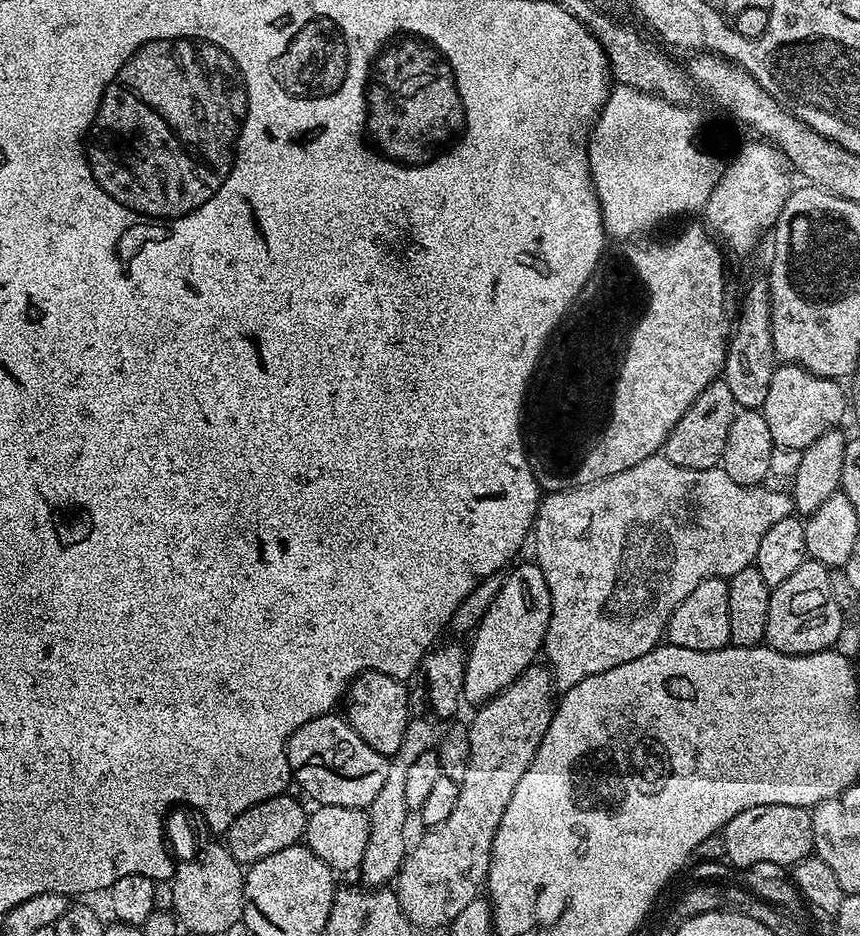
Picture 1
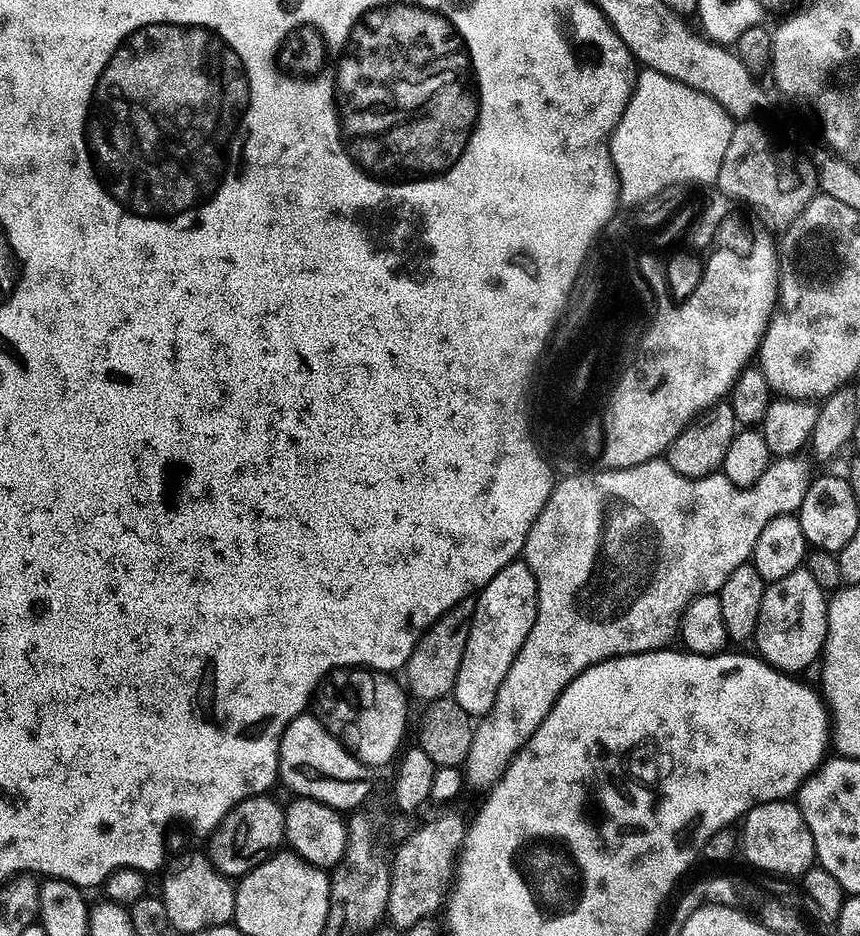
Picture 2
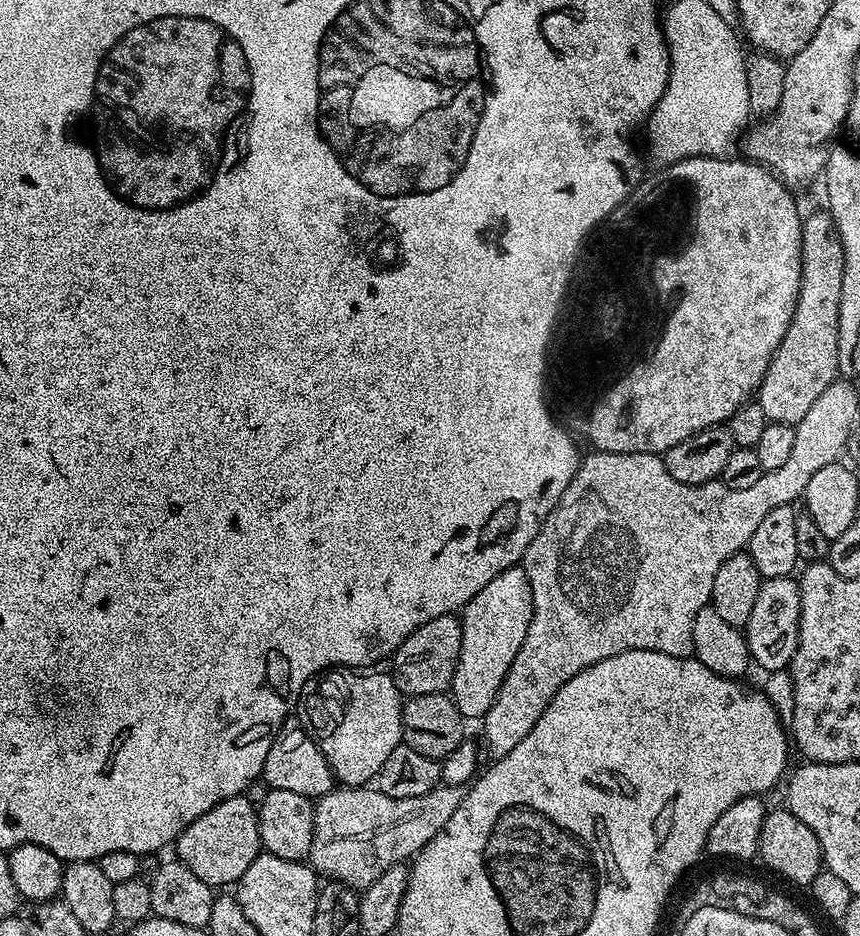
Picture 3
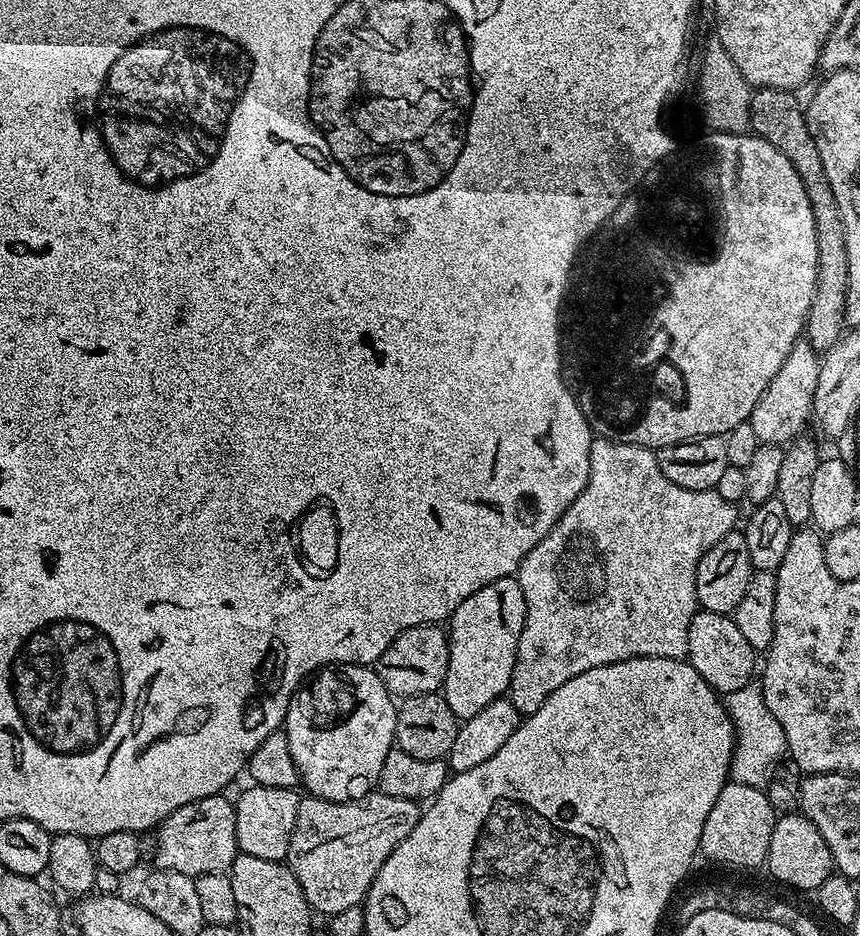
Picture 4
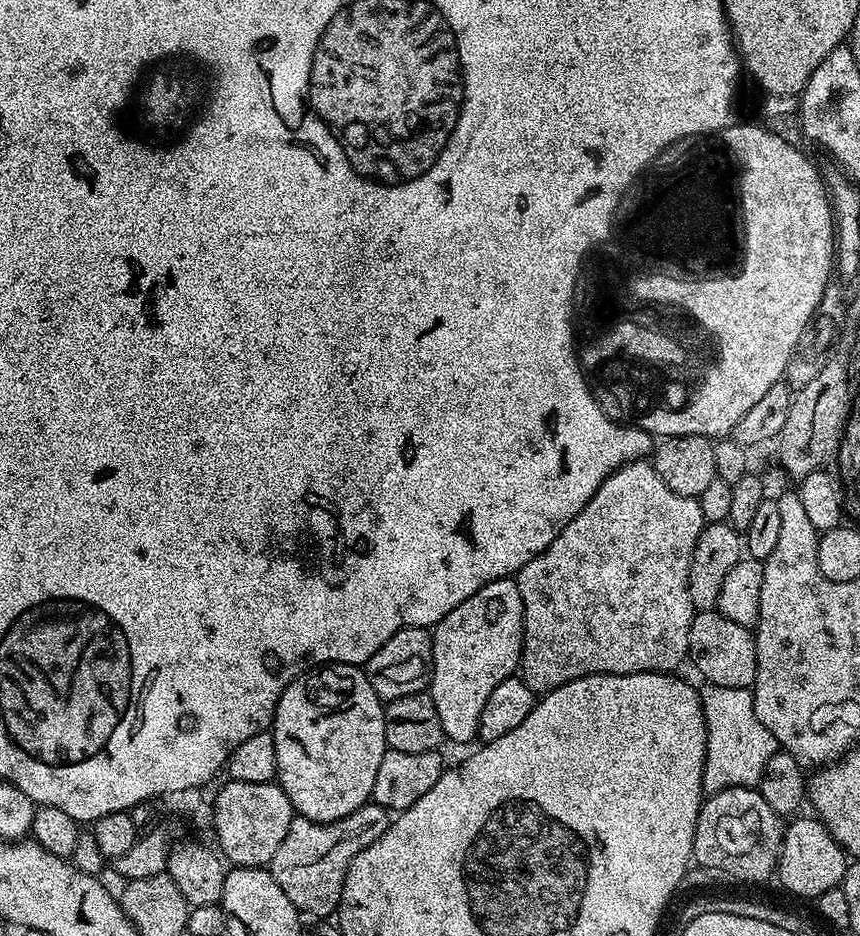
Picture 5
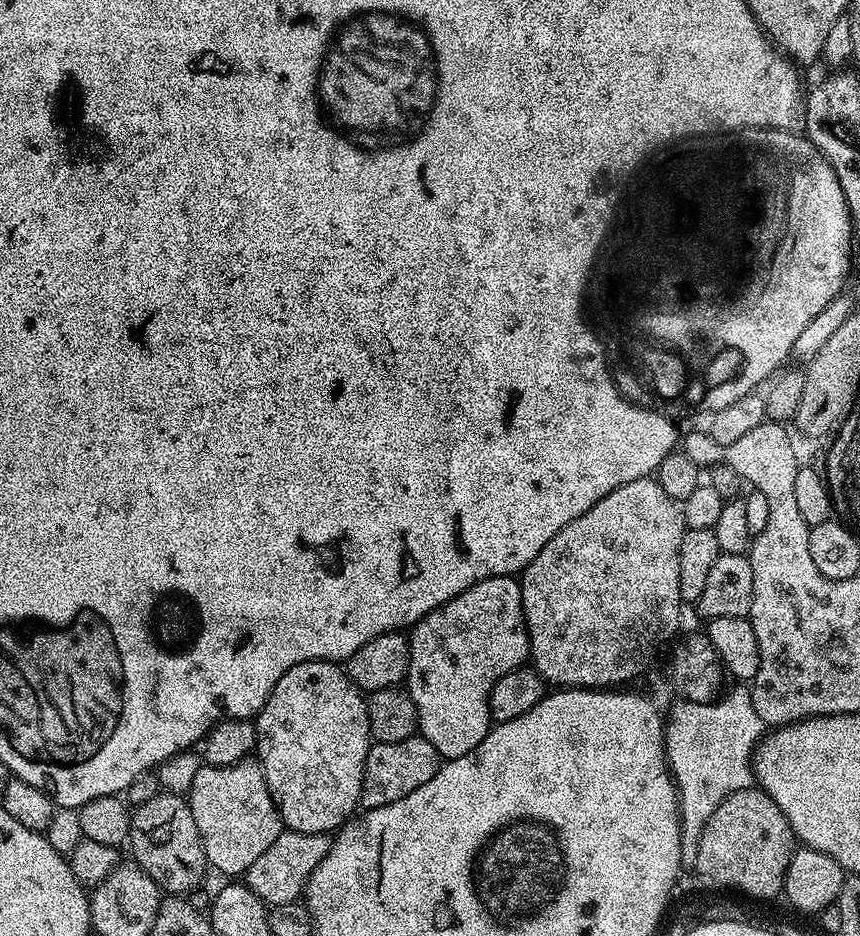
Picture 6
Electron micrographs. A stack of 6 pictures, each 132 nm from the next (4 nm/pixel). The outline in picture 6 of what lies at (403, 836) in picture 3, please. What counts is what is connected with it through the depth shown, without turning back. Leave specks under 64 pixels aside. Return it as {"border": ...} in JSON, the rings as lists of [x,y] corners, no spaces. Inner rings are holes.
{"border":[[[282,830],[274,846],[270,846],[270,850],[265,850],[244,871],[243,883],[247,884],[250,890],[254,890],[254,894],[258,894],[265,906],[276,908],[297,902],[305,895],[310,874],[314,874],[318,862],[326,858],[329,847],[330,840],[327,835]]]}

